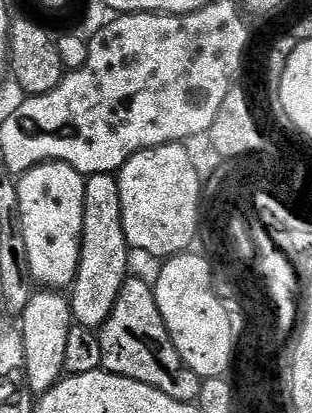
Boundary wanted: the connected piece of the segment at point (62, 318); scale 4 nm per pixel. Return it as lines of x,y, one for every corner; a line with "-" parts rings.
39,289
25,305
21,316
23,348
25,349
25,387
32,396
44,395
53,385
64,378
65,345
73,320
71,304
66,294
55,289

